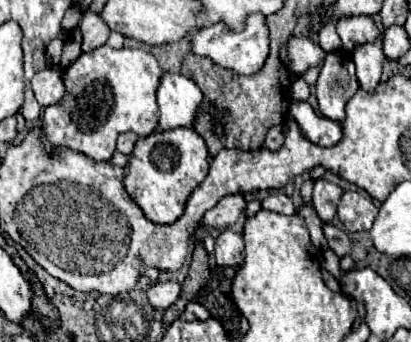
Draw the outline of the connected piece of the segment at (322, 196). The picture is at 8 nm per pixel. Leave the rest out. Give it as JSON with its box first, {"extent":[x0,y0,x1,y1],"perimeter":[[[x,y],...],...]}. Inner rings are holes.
{"extent":[312,178,342,224],"perimeter":[[[318,178],[314,182],[314,194],[312,194],[312,204],[318,212],[318,216],[322,218],[324,224],[330,224],[332,218],[336,216],[336,208],[338,208],[338,202],[342,198],[342,188],[324,180],[324,178]]]}

